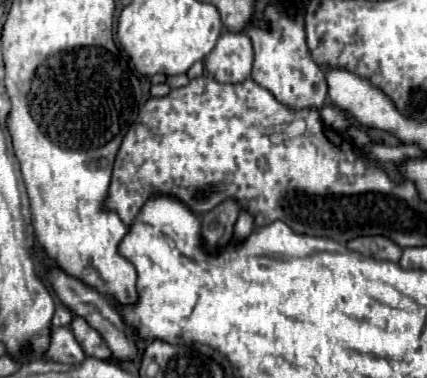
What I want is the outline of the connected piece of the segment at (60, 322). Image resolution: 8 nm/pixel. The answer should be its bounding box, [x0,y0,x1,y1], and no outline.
[52,306,72,326]

